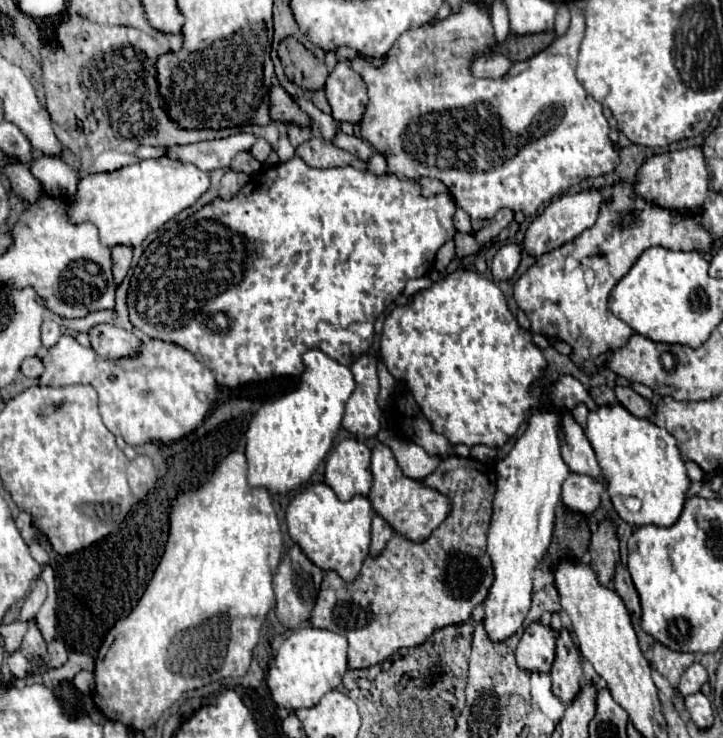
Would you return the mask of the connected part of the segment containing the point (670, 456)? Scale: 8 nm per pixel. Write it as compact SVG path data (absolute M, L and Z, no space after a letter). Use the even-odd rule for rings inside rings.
M599 405L589 413L589 423L585 435L597 455L597 461L607 481L607 493L611 495L613 507L619 517L635 527L657 525L669 527L679 517L685 503L685 491L689 487L689 477L685 463L679 455L675 437L651 423L649 419L639 419L631 415L623 405ZM625 497L639 497L643 507L637 513L629 513L623 505Z

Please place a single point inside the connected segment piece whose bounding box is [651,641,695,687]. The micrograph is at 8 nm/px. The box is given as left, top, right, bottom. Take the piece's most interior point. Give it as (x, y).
(671, 664)

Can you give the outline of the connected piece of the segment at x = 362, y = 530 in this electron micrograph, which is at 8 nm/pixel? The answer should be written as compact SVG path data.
M325 483L303 487L285 511L287 533L303 553L323 571L337 571L345 581L353 581L369 553L371 543L371 503L363 495L341 501Z

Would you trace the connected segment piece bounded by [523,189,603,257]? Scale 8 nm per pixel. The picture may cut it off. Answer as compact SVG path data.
M593 189L575 193L575 195L561 195L561 197L553 199L545 207L545 211L527 227L525 239L523 239L523 253L531 255L531 257L541 257L557 247L561 247L563 243L569 243L575 237L579 237L585 229L589 229L595 223L601 201L603 201L601 191L593 191Z

